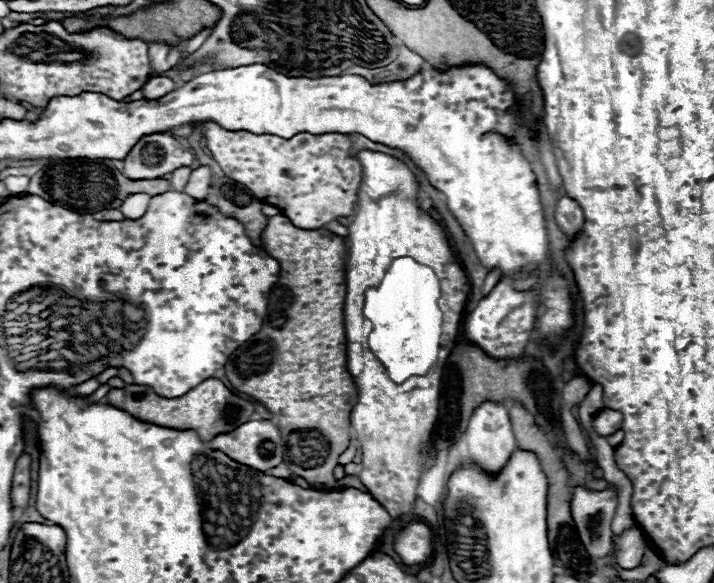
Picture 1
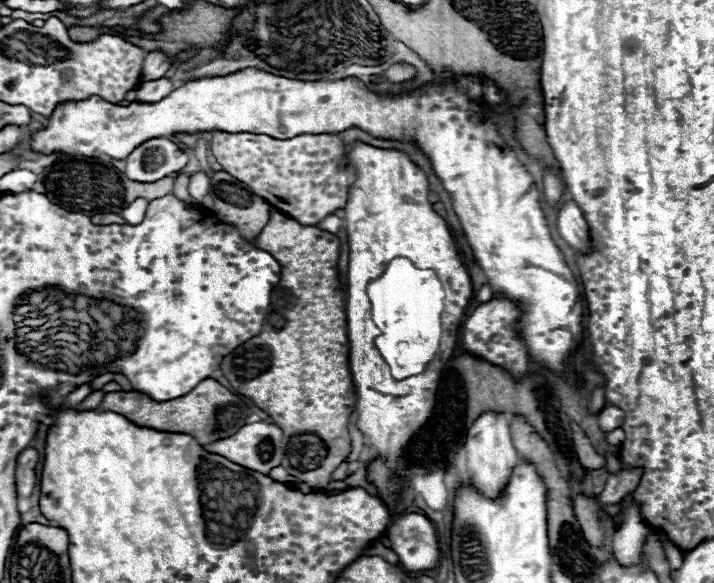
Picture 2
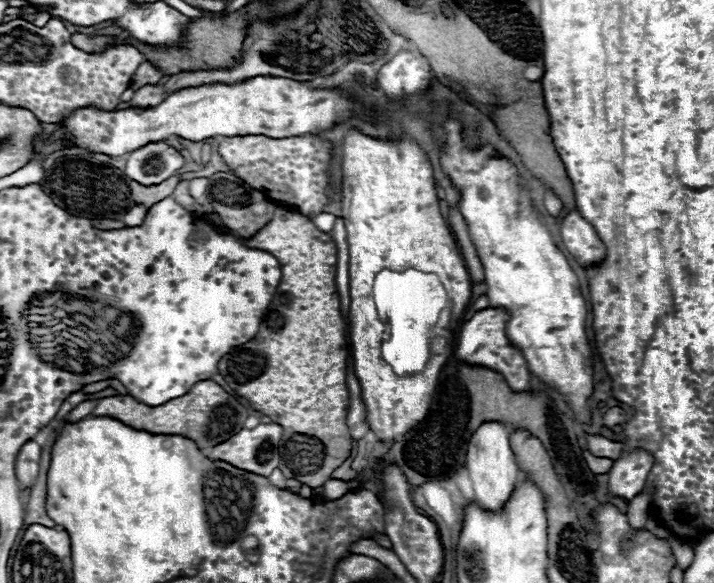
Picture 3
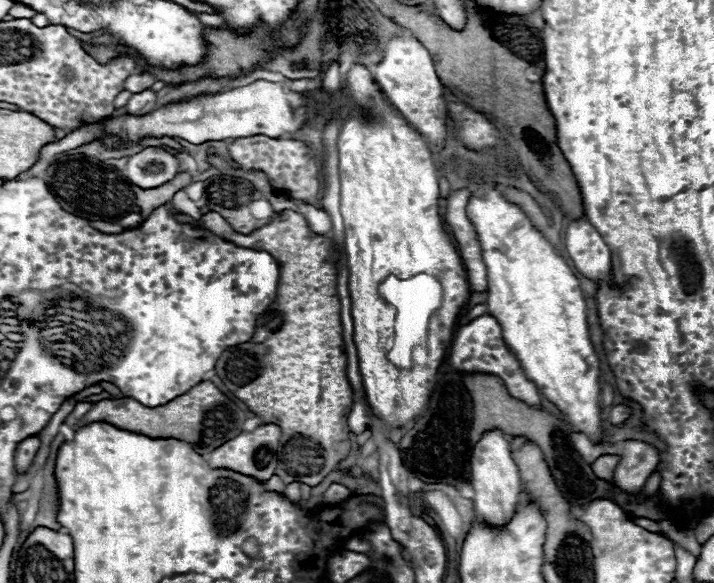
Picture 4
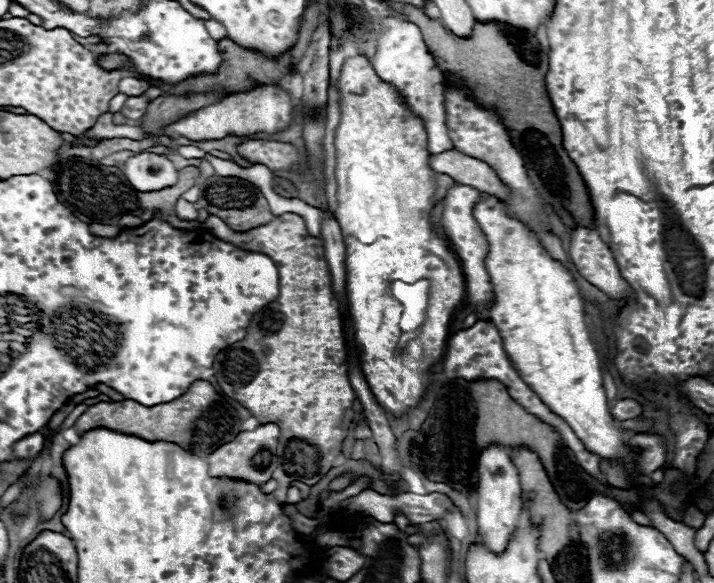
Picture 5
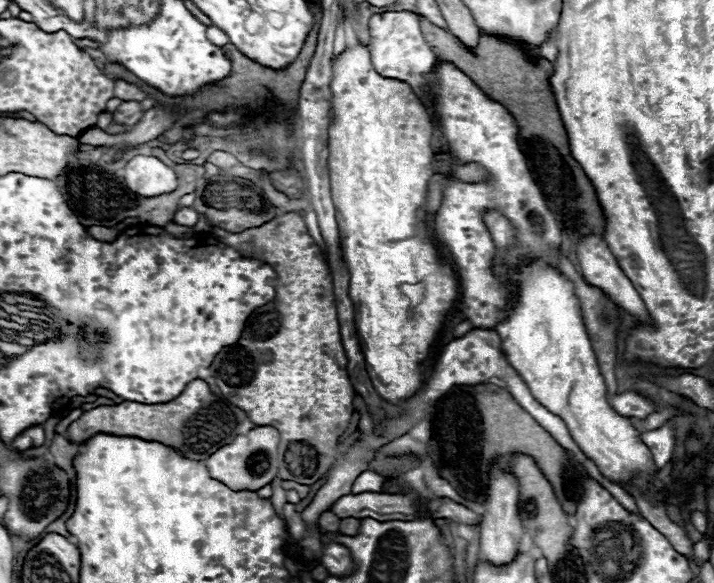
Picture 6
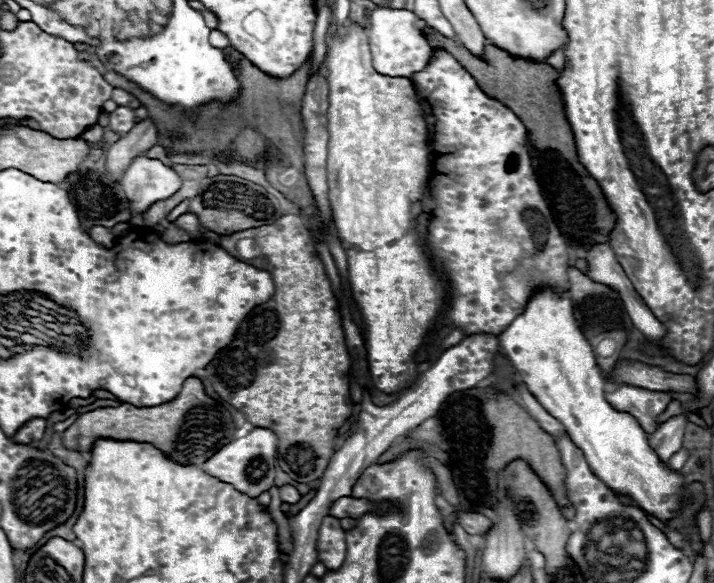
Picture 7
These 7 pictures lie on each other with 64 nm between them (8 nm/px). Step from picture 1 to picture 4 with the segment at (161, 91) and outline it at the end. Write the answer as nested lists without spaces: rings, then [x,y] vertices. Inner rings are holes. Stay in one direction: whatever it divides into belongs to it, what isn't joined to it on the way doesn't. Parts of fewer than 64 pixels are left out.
[[[144,90],[140,94],[132,94],[132,98],[126,104],[126,112],[134,116],[144,116],[154,110],[154,104],[156,104],[156,94],[150,90]]]

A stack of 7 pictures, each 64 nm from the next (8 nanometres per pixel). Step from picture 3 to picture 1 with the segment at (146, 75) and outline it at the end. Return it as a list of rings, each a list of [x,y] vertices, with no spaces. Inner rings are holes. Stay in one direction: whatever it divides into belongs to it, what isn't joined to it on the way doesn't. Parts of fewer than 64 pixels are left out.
[[[150,44],[148,56],[150,56],[150,66],[152,66],[150,76],[158,76],[158,74],[170,70],[178,62],[180,48],[168,46],[168,44]]]

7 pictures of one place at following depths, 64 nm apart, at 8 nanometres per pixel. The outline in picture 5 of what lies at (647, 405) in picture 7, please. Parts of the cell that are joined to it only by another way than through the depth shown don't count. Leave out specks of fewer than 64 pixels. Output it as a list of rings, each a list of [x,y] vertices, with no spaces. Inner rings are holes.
[[[624,398],[624,400],[616,400],[612,404],[612,416],[618,420],[628,420],[628,418],[638,418],[642,414],[642,404],[638,404],[632,398]]]

